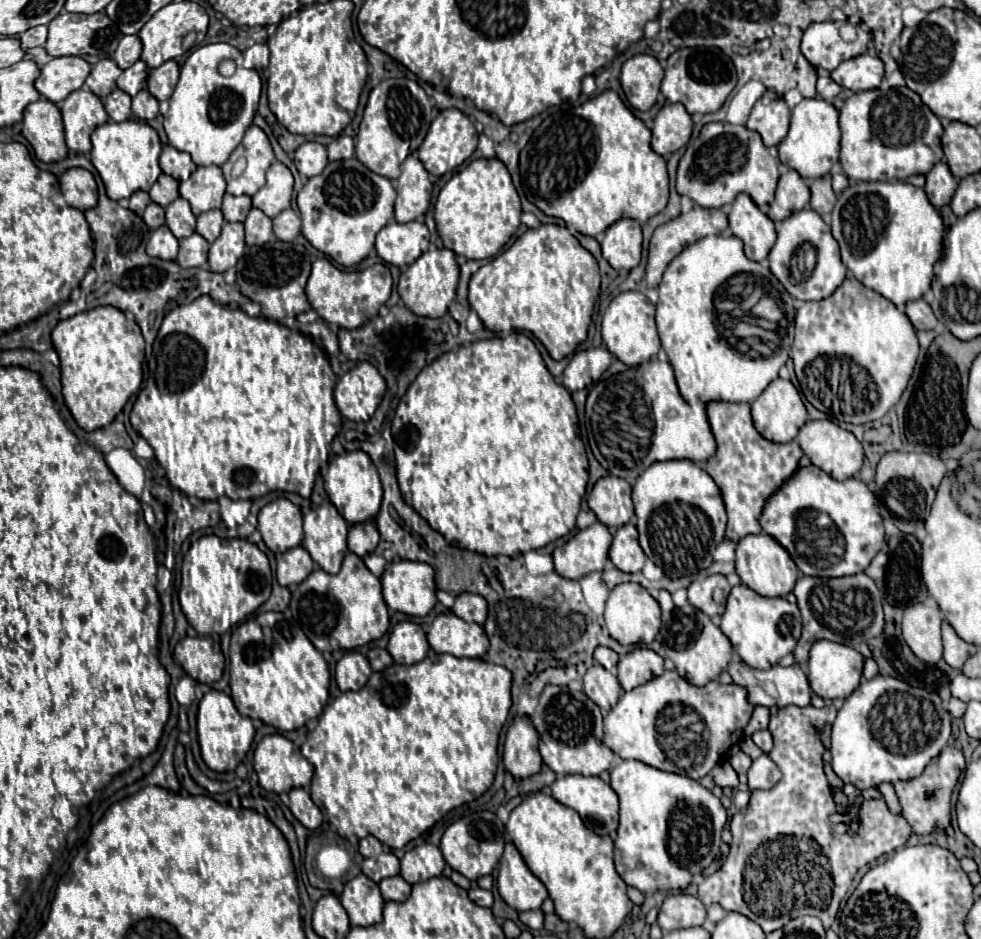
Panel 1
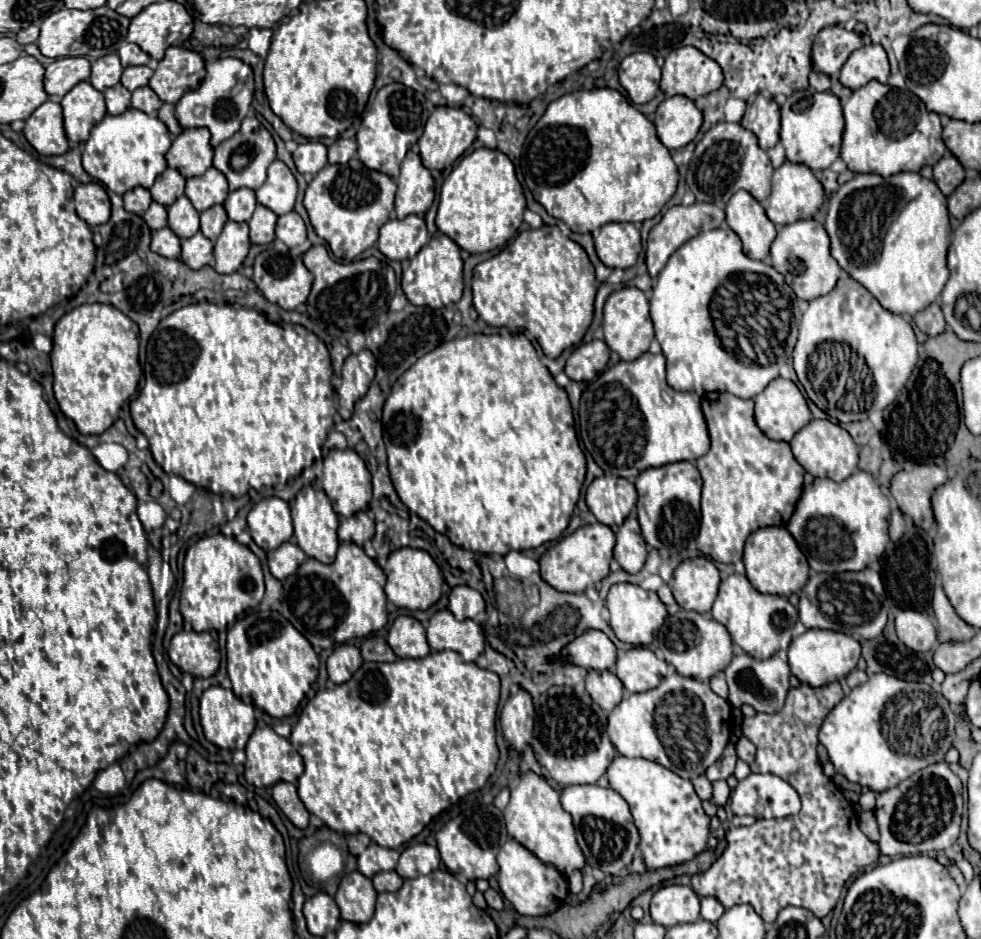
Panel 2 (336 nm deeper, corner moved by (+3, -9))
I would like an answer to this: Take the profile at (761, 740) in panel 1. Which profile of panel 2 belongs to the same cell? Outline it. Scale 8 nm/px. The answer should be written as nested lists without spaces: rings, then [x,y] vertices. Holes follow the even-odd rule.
[[[740,737],[740,739],[736,741],[736,753],[738,753],[738,759],[742,759],[742,761],[746,761],[746,763],[752,763],[752,759],[754,759],[754,755],[756,755],[756,747],[754,747],[754,743],[752,743],[750,739]]]

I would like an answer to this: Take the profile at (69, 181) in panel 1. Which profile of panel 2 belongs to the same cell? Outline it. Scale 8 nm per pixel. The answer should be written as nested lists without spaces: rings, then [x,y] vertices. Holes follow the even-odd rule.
[[[100,183],[78,185],[74,191],[74,207],[76,213],[90,225],[102,225],[110,219],[110,199],[106,189]]]

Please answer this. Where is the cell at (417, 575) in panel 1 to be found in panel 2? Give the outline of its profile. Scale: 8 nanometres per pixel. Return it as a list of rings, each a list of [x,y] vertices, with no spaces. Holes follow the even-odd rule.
[[[402,547],[390,553],[388,563],[384,567],[386,573],[386,597],[396,605],[396,607],[404,607],[404,609],[420,609],[426,611],[428,607],[432,607],[440,595],[442,595],[442,575],[438,565],[434,563],[434,559],[430,557],[430,553],[422,551],[422,549],[412,549],[412,547]]]

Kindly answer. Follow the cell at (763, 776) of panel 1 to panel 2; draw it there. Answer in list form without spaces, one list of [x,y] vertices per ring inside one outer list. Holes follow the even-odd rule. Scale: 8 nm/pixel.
[[[750,773],[738,781],[730,795],[734,815],[752,815],[756,819],[788,817],[800,811],[796,789],[776,775]]]

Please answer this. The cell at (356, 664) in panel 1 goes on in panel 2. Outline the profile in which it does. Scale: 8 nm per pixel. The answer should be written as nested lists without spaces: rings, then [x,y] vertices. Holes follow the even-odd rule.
[[[338,645],[328,657],[328,677],[332,683],[346,683],[362,665],[362,655],[354,645]]]

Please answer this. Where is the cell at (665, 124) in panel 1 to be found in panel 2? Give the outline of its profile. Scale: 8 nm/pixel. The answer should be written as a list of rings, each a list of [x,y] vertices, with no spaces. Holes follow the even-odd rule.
[[[672,95],[658,105],[654,125],[660,141],[674,151],[688,145],[696,137],[702,125],[702,111],[692,99],[684,95]]]

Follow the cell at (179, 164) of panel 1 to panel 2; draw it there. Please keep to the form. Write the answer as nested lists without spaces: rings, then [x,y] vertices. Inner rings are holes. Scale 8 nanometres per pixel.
[[[190,127],[172,141],[166,159],[168,165],[176,167],[184,177],[196,177],[212,165],[212,153],[210,131],[206,127]]]

